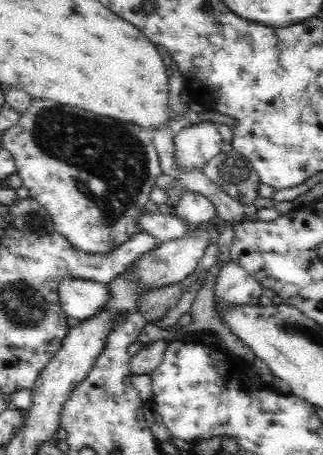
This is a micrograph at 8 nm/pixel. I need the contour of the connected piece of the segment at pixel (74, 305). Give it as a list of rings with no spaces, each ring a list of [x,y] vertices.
[[[64,275],[56,283],[61,309],[79,321],[98,312],[108,300],[106,284]]]

